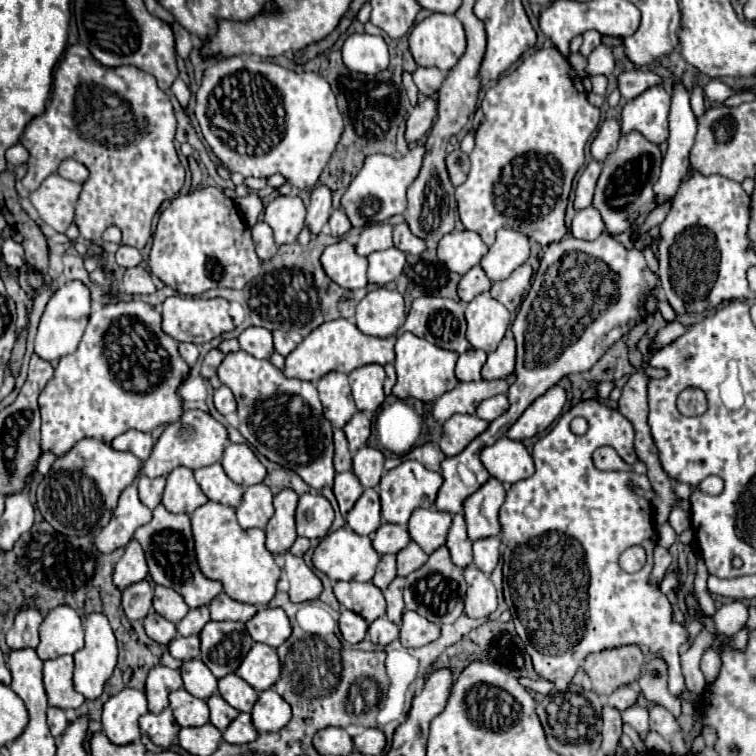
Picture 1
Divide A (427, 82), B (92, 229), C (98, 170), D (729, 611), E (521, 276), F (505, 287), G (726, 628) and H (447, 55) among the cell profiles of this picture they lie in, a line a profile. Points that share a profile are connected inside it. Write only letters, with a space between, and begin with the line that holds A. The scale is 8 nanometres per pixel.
A
B C
D G
E F
H

